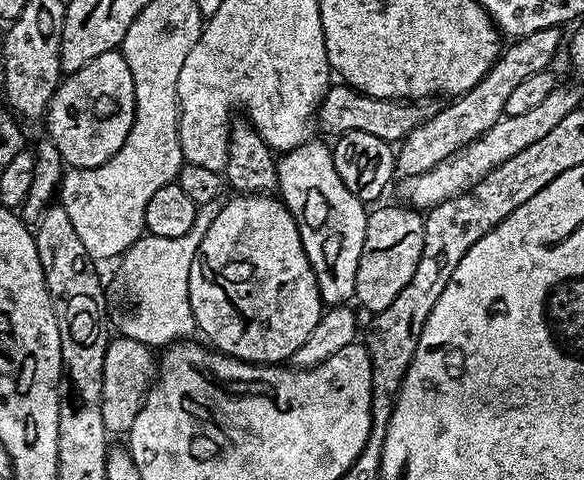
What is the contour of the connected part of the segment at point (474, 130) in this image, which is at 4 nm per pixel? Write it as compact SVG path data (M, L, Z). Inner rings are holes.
M560 27L541 28L524 38L516 38L510 43L511 47L504 49L499 61L492 66L491 71L482 78L469 92L458 95L448 104L440 105L437 116L425 120L409 136L398 143L395 155L395 173L400 179L421 176L421 172L429 172L441 164L441 160L449 160L449 156L465 148L473 140L477 140L493 124L504 117L505 100L509 100L517 84L522 84L533 72L541 72L552 64L551 57L559 50Z

